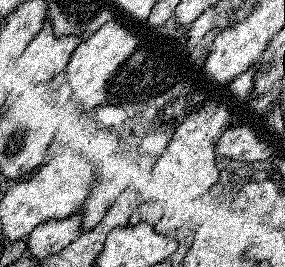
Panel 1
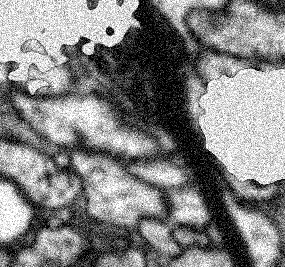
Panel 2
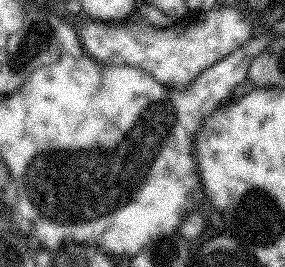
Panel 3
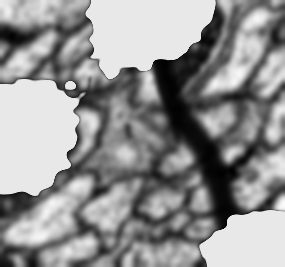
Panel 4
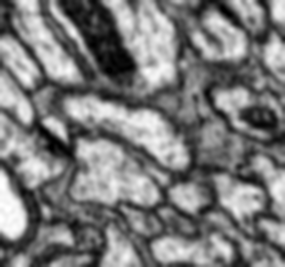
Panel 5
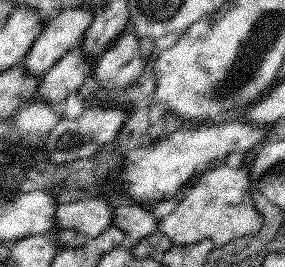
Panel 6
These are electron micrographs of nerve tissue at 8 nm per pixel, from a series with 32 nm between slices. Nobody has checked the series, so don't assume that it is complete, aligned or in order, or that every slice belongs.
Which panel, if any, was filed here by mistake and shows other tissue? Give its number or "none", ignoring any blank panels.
3

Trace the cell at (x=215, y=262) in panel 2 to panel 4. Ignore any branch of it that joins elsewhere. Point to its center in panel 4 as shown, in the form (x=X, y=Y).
(x=143, y=260)

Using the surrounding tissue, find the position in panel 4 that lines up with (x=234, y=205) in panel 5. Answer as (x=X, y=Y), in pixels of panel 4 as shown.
(x=111, y=221)

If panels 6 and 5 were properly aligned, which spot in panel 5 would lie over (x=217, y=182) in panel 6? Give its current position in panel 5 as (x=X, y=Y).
(x=110, y=152)

